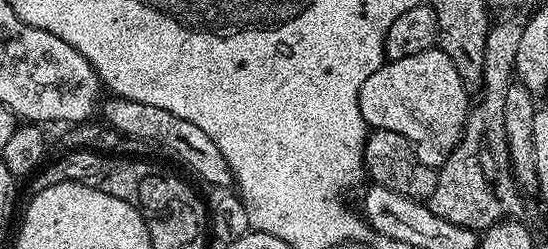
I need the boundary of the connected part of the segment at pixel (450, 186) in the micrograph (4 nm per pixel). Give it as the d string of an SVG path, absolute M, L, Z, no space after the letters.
M503 18L500 22L490 23L485 40L485 68L479 103L468 109L463 137L443 165L438 167L437 188L433 188L425 200L433 216L449 220L449 224L482 232L504 219L514 219L523 210L524 195L511 172L509 144L503 123L505 92L513 81L522 31L523 22L520 19Z

